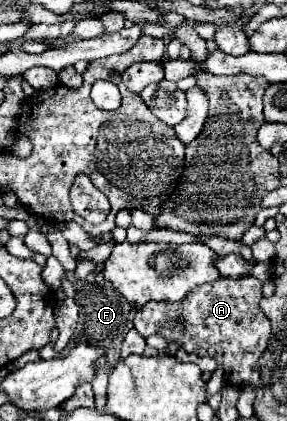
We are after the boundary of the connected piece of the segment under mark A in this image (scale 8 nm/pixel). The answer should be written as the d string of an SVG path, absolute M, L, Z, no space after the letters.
M221 277L213 285L207 283L197 288L193 289L193 293L189 293L189 297L185 297L185 301L175 301L173 305L169 305L169 301L149 301L149 305L143 305L137 311L135 321L133 321L139 335L143 337L161 335L167 341L177 341L181 347L185 347L187 353L213 357L221 367L235 373L237 379L241 377L241 373L259 373L257 361L263 355L267 341L271 337L271 323L265 317L265 313L259 309L259 301L263 297L261 281L253 277L243 277L237 280Z

